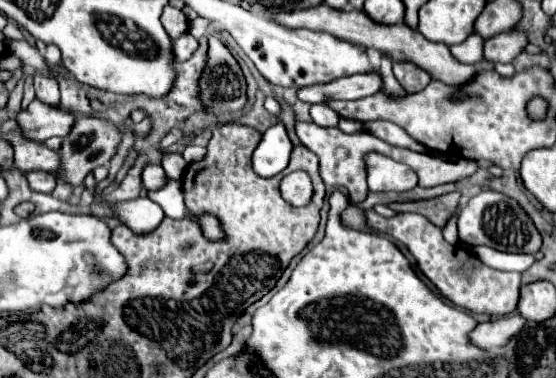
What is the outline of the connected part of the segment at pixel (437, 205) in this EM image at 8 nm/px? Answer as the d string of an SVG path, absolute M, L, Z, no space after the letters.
M460 191L442 195L442 197L434 197L434 199L424 199L424 201L404 201L404 203L392 203L388 207L392 207L394 211L412 211L412 213L420 213L424 217L428 217L434 225L444 227L446 221L450 219L450 215L458 209L460 203Z

